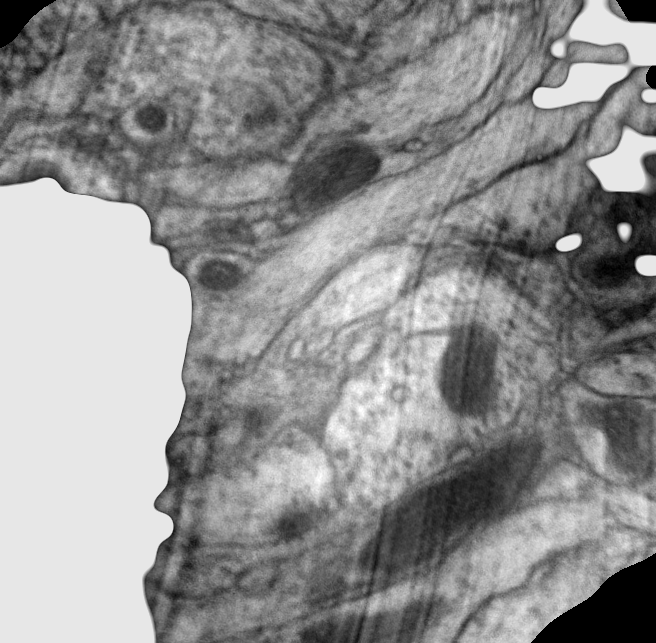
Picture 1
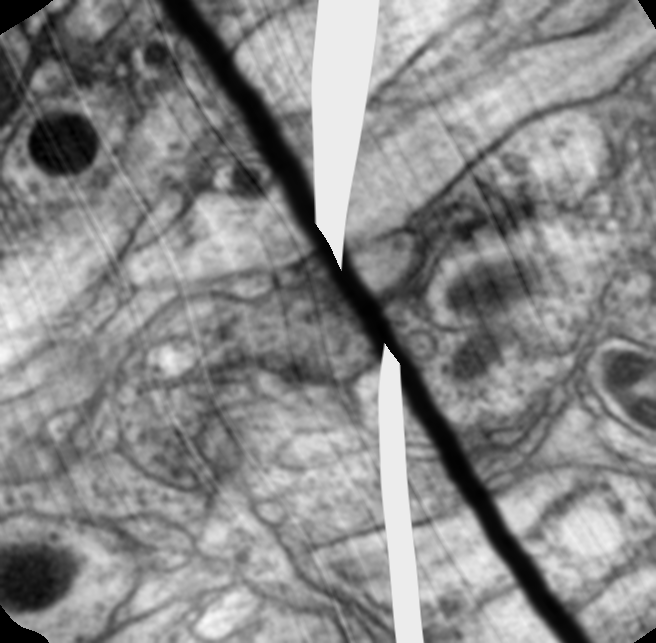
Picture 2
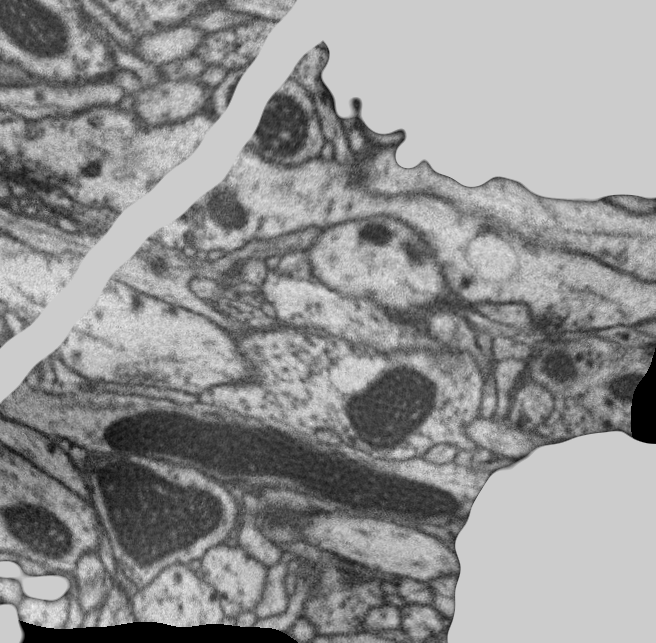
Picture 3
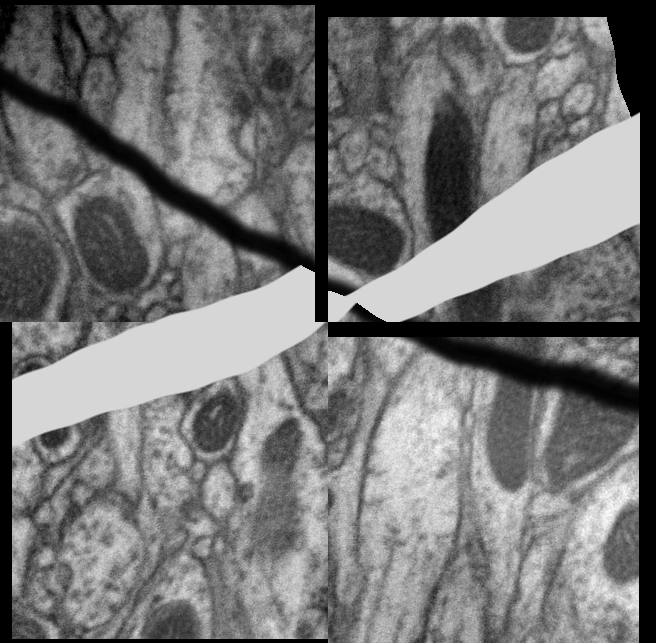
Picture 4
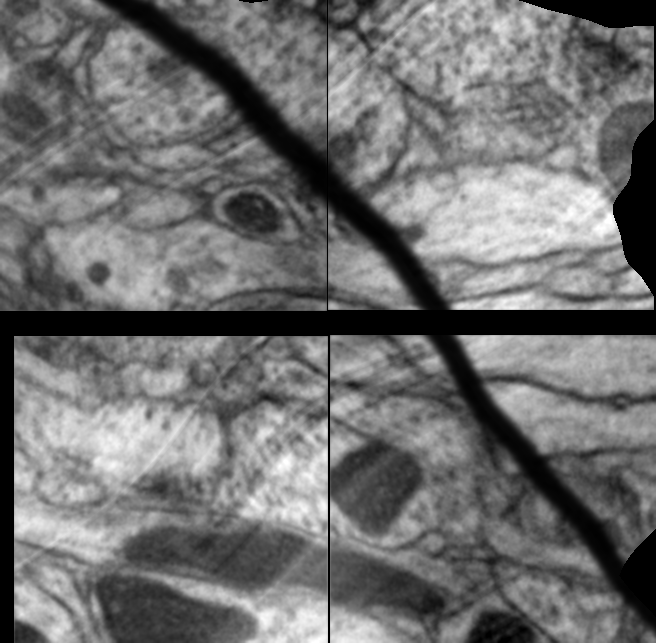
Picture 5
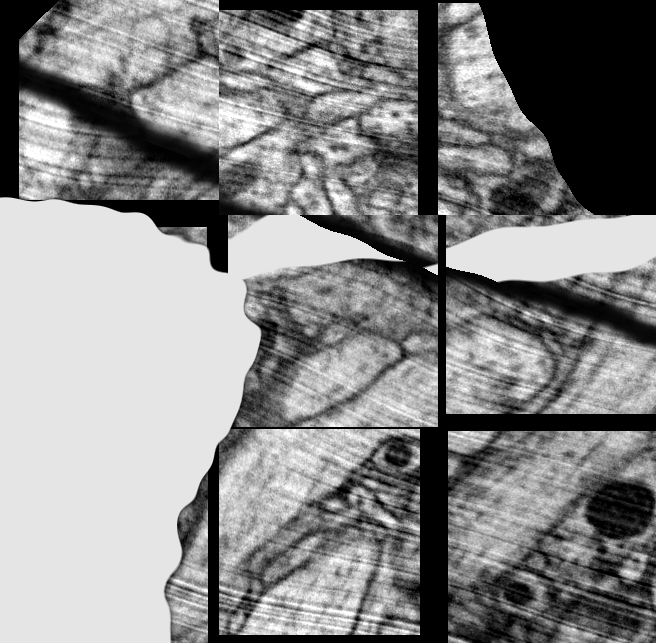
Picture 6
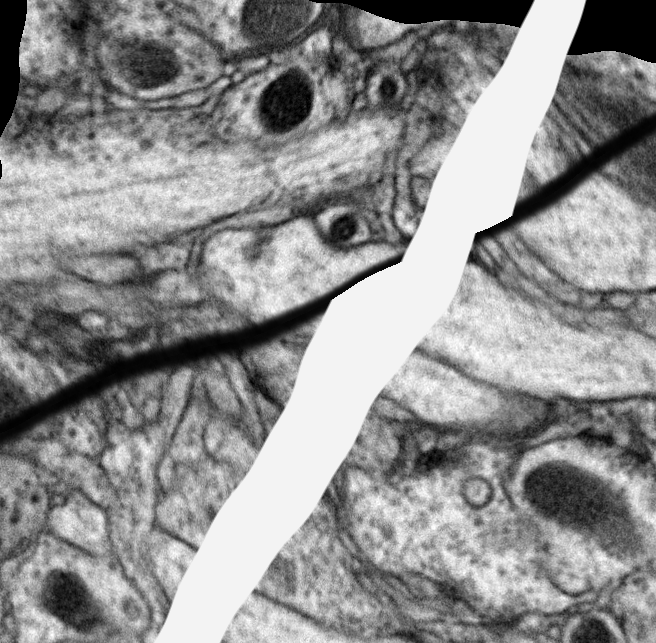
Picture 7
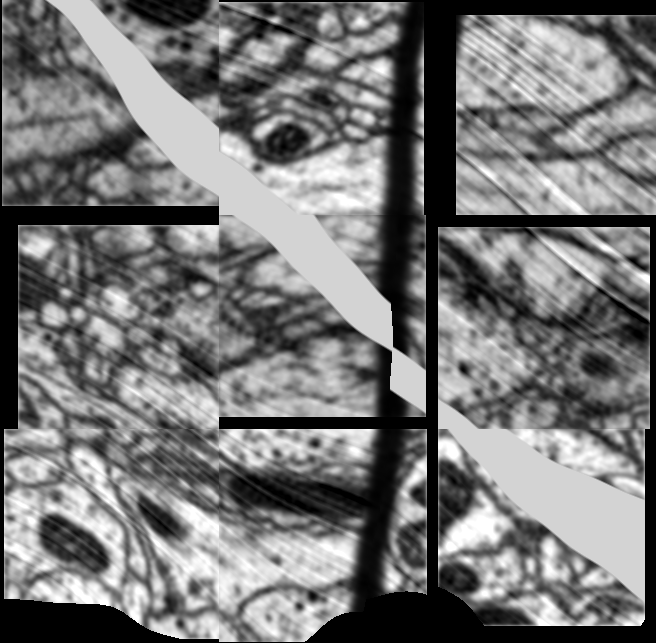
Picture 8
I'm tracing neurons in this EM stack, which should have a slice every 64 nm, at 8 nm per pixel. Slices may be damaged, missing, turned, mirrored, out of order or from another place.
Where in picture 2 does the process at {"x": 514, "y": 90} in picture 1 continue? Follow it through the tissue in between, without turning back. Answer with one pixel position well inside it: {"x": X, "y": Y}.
{"x": 581, "y": 11}

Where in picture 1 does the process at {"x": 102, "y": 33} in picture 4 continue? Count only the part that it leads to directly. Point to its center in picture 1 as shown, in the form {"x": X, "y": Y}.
{"x": 560, "y": 19}

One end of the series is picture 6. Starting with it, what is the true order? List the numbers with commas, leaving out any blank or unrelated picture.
6, 7, 2, 8, 1, 5, 3, 4

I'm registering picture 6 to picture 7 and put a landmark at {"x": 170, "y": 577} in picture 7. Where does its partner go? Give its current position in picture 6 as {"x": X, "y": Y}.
{"x": 231, "y": 109}

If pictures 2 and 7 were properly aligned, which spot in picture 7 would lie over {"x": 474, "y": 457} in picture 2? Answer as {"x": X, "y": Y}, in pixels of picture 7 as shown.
{"x": 430, "y": 604}

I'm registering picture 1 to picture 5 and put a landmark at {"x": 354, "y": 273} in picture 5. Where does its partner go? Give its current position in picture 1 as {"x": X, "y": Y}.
{"x": 332, "y": 243}

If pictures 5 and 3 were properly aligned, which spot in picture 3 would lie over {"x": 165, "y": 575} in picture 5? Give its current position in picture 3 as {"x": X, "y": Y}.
{"x": 151, "y": 459}

